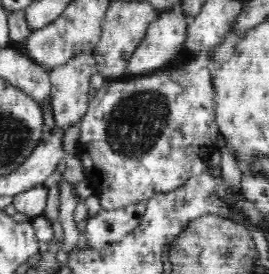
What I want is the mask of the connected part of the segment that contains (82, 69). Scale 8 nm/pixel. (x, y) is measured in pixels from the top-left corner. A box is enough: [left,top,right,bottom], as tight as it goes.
[48,53,98,126]

